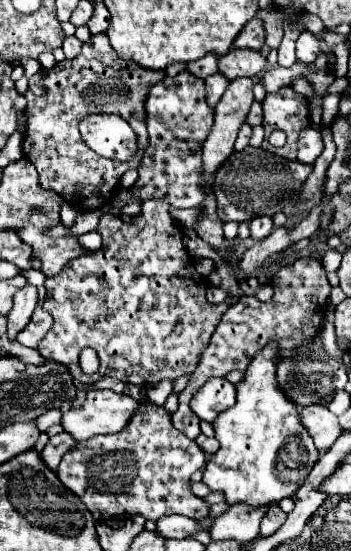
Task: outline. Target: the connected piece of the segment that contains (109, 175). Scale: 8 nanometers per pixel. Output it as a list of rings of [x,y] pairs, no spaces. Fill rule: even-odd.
[[[107,34],[92,35],[90,40],[83,44],[82,50],[75,60],[57,62],[53,68],[49,68],[49,70],[41,68],[35,76],[31,76],[29,90],[25,94],[25,98],[27,98],[25,110],[29,114],[29,122],[27,122],[29,132],[25,134],[25,140],[23,140],[23,152],[37,168],[41,186],[59,192],[71,206],[75,206],[83,212],[95,210],[95,208],[101,208],[103,204],[107,204],[109,198],[119,190],[119,178],[129,168],[139,168],[143,150],[149,146],[149,136],[147,136],[147,126],[145,126],[145,98],[147,98],[149,90],[157,82],[161,82],[161,78],[165,78],[163,70],[159,70],[159,72],[157,70],[129,70],[127,64],[121,60],[121,56],[113,50],[113,46],[109,46]],[[95,112],[119,114],[121,118],[125,118],[129,122],[129,126],[137,134],[137,142],[139,142],[139,152],[133,158],[133,162],[113,162],[113,160],[95,156],[95,152],[89,146],[85,146],[77,124],[87,114],[95,114]]]

